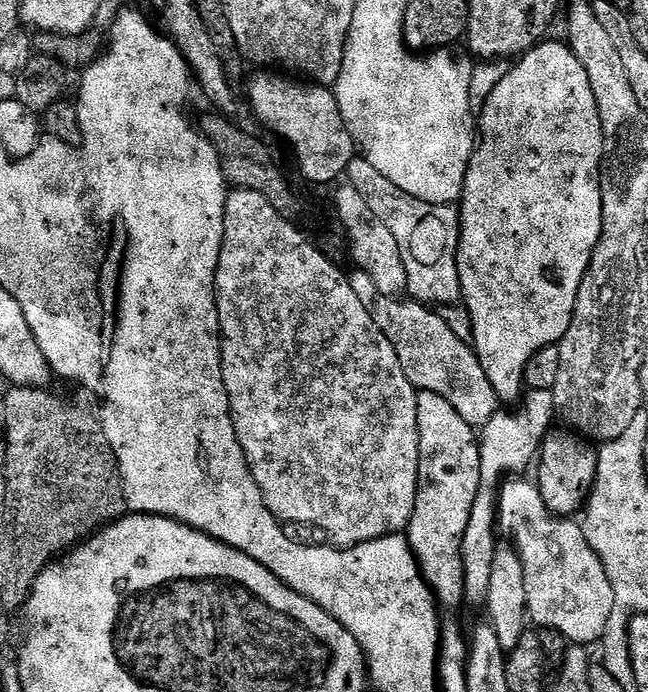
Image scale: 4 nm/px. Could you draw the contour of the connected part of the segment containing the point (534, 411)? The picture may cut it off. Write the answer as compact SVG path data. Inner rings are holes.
M538 390L536 400L521 399L511 410L497 410L479 433L482 478L474 510L464 535L464 594L467 603L483 605L488 598L490 570L494 570L494 554L498 547L498 492L502 481L513 474L524 474L528 463L539 453L544 435L553 427L556 403L551 392ZM508 411L508 412L504 412ZM553 420L553 421L552 421Z

